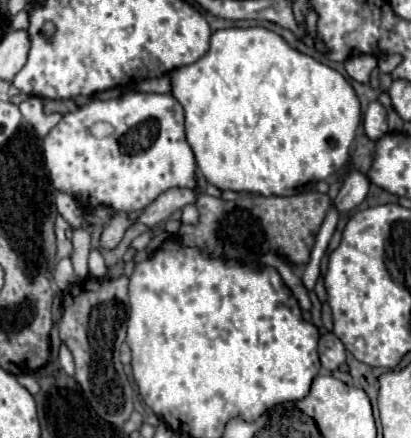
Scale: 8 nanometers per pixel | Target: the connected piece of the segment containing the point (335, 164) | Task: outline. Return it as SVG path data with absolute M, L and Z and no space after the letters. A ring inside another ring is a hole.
M225 28L217 30L211 36L211 48L209 52L199 58L195 64L181 66L171 72L171 84L173 84L173 96L179 100L179 104L185 110L185 132L187 140L195 152L197 158L197 168L205 176L205 180L219 190L233 190L241 194L261 194L261 196L293 196L297 194L303 186L311 182L321 182L323 178L329 178L341 170L351 156L351 144L355 140L357 126L361 122L361 108L359 100L355 96L353 86L333 68L313 60L311 56L305 56L297 50L293 50L279 34L267 30L267 28Z

